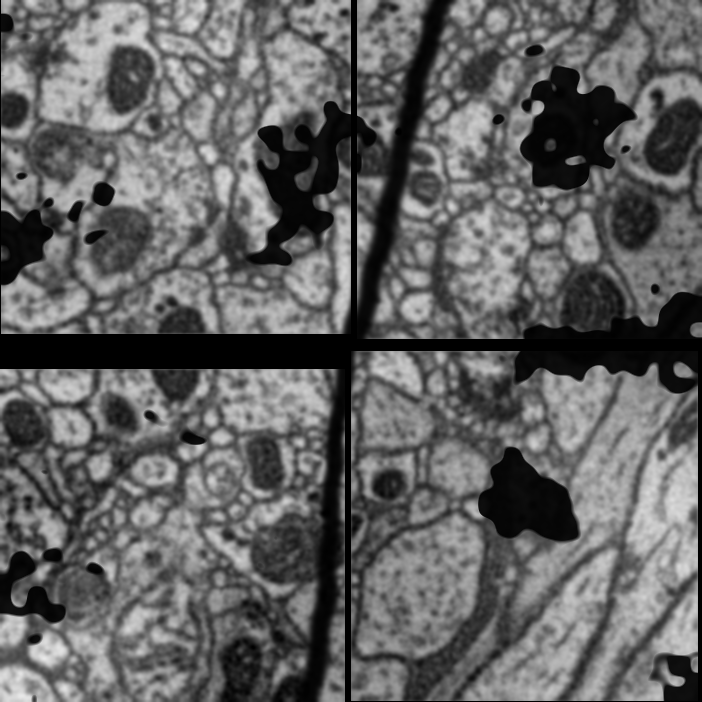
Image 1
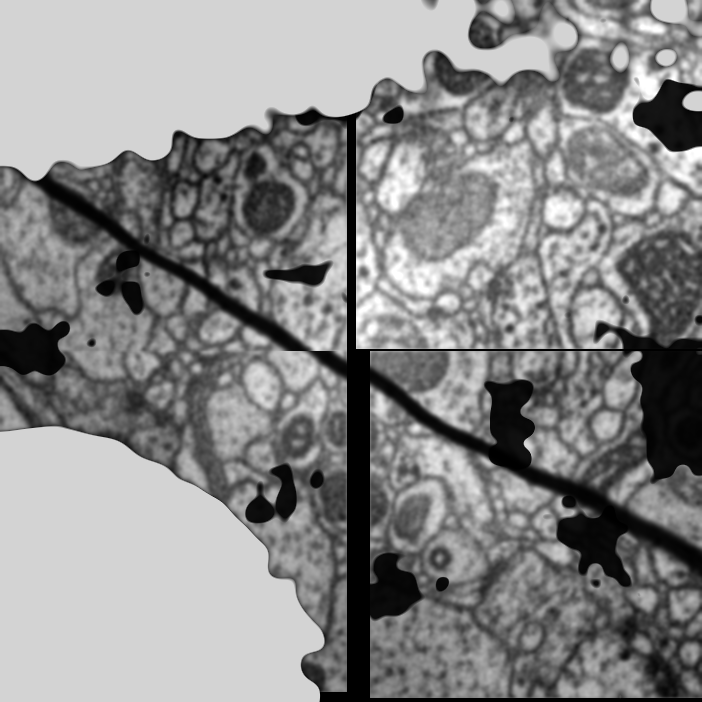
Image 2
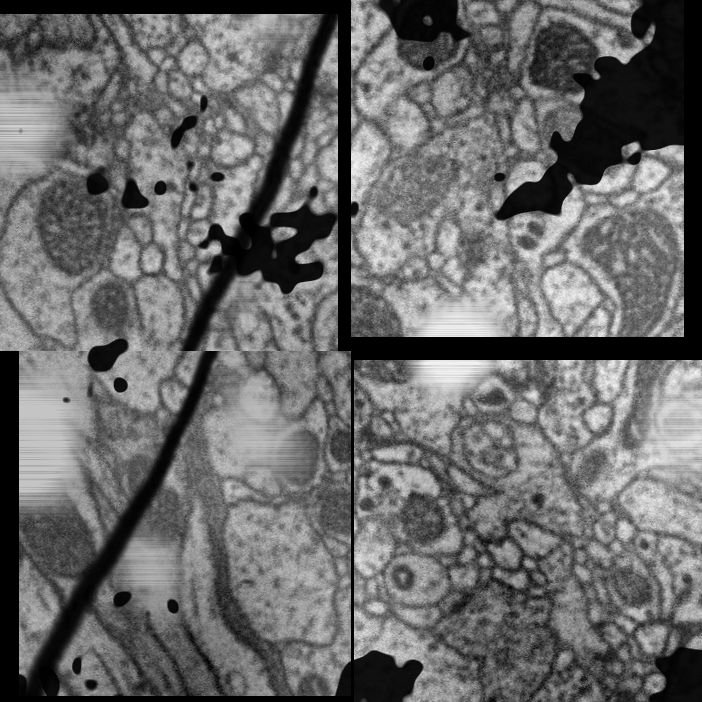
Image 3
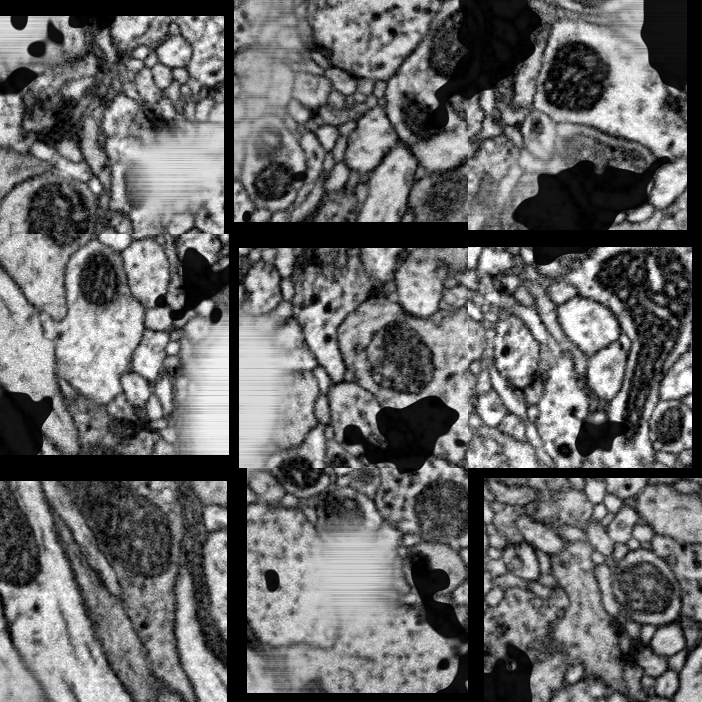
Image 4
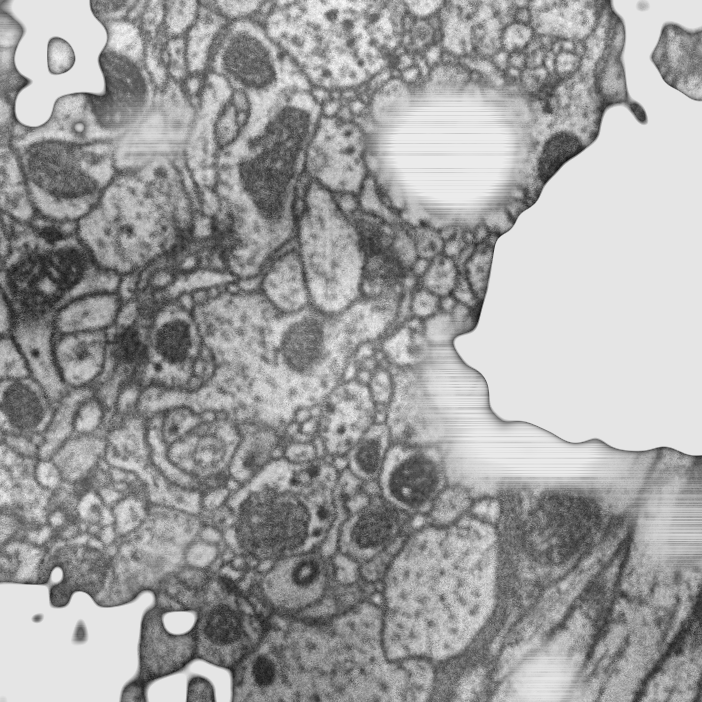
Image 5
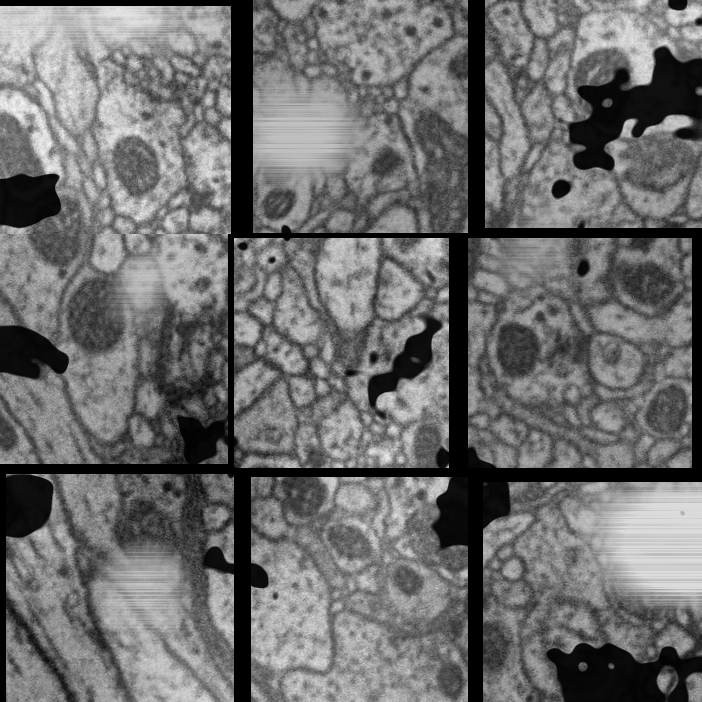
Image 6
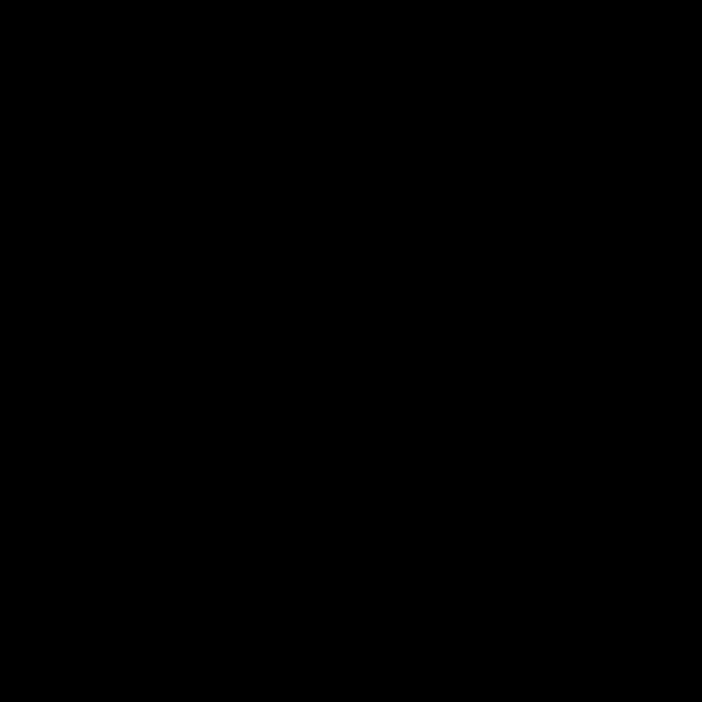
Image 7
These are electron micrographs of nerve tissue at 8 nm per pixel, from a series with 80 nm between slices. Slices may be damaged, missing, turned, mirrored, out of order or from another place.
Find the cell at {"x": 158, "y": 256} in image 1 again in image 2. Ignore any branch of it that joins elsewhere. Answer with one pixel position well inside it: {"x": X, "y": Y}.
{"x": 562, "y": 208}

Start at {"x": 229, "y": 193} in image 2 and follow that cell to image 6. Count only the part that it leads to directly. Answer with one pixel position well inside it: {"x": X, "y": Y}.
{"x": 213, "y": 164}

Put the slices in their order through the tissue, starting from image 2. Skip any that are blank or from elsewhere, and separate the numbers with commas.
2, 3, 4, 5, 6, 1

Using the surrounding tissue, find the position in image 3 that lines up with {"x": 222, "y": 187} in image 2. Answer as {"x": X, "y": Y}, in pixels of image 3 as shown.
{"x": 244, "y": 188}

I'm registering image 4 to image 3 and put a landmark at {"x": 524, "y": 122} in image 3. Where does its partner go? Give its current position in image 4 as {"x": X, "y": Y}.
{"x": 540, "y": 138}

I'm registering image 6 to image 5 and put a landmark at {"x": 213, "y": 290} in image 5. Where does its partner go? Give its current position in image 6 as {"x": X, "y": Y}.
{"x": 477, "y": 294}

